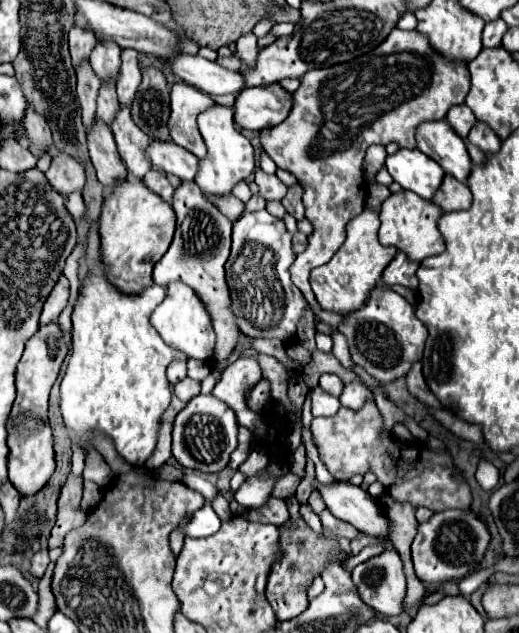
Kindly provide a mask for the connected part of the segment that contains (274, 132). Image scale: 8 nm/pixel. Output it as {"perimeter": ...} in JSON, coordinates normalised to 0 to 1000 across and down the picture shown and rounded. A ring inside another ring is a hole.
{"perimeter":[[[759,44],[751,57],[717,82],[682,92],[674,98],[647,101],[640,107],[613,107],[590,114],[578,130],[578,139],[563,148],[566,167],[555,186],[536,199],[501,209],[505,234],[520,243],[532,262],[559,269],[586,297],[582,319],[590,325],[590,344],[601,351],[605,367],[593,373],[593,392],[582,401],[574,401],[570,411],[563,414],[559,433],[563,445],[578,455],[578,461],[586,464],[590,477],[597,480],[601,493],[617,502],[617,509],[647,518],[659,499],[617,487],[593,439],[601,423],[636,414],[636,408],[651,398],[651,392],[667,379],[667,354],[701,332],[705,306],[701,306],[697,256],[705,234],[713,227],[751,227],[751,224],[767,224],[775,234],[802,234],[798,224],[802,199],[817,190],[852,190],[871,167],[894,164],[902,145],[906,145],[906,114],[898,98],[855,92],[829,73],[825,57],[802,47]]]}

